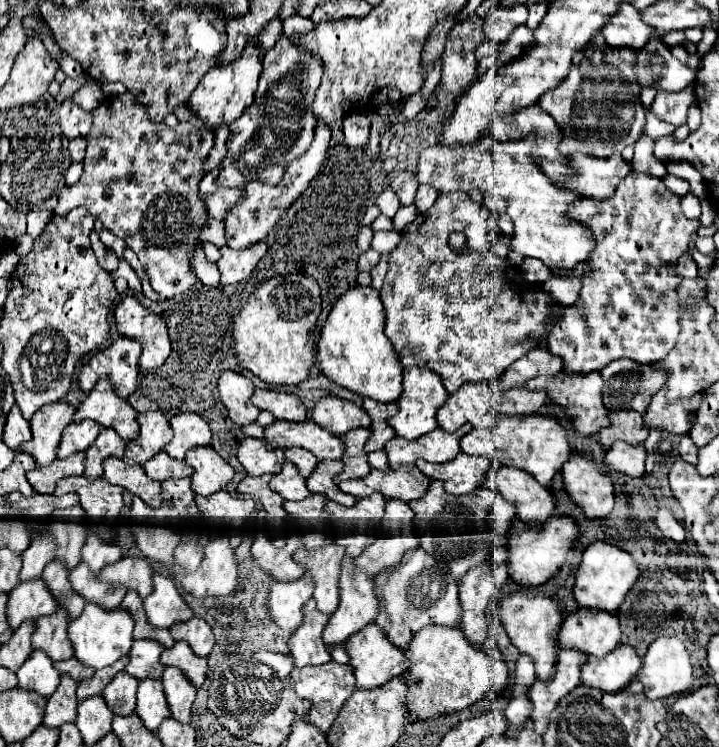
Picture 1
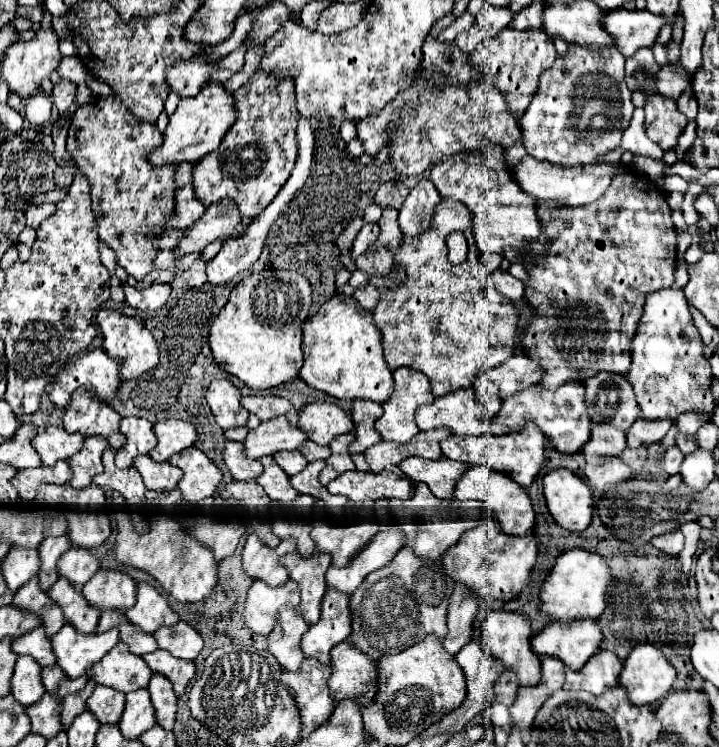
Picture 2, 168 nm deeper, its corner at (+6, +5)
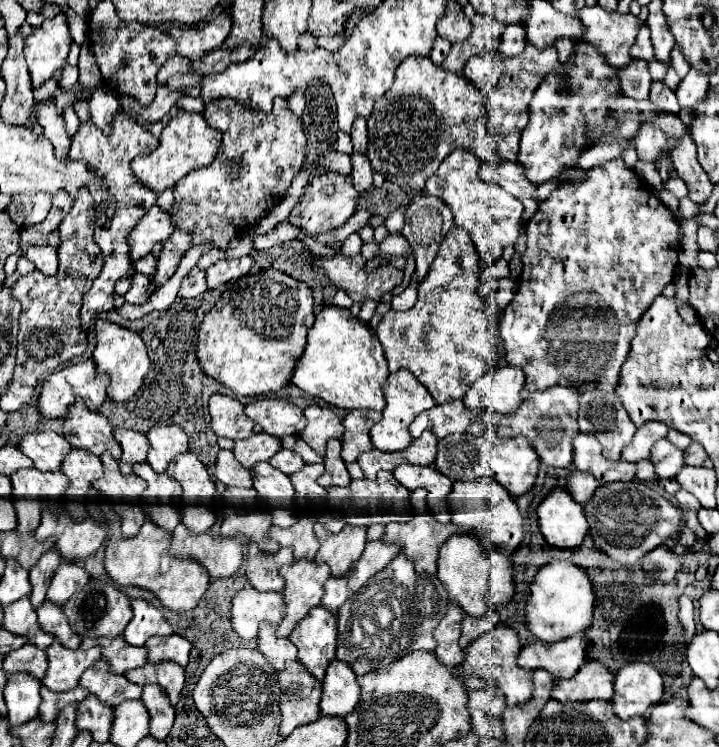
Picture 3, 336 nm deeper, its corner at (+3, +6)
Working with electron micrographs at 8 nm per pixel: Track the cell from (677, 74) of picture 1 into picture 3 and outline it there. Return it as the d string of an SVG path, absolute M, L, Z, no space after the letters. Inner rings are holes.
M634 60L633 64L627 65L619 72L619 76L621 76L621 88L625 96L639 100L648 98L652 84L649 62Z

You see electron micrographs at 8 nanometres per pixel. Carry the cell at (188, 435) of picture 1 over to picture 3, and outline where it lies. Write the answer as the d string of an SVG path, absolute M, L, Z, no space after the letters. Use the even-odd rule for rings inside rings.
M155 426L147 432L151 442L147 462L155 472L165 472L167 464L177 456L189 450L189 438L179 426Z

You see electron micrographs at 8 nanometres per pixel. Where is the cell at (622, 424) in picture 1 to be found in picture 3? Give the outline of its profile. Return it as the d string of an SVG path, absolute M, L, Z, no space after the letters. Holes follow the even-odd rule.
M577 434L573 448L575 470L591 472L599 482L629 482L635 478L637 464L625 460L607 460L601 452L597 436Z

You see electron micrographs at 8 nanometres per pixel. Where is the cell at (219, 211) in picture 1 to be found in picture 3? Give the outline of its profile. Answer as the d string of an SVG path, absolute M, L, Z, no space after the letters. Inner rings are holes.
M155 204L143 216L143 220L139 220L131 236L127 238L131 246L131 258L139 260L141 256L145 256L147 252L151 252L153 244L167 240L167 236L171 236L173 230L175 230L175 224L171 218L171 210L163 210Z

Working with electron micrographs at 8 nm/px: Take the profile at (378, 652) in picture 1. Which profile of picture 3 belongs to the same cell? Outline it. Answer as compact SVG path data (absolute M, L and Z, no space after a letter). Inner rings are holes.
M333 660L323 678L321 714L327 716L347 716L359 704L359 684L353 668L347 662Z

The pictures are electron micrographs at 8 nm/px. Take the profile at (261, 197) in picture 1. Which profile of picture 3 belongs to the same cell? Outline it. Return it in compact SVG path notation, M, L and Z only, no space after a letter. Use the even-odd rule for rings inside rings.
M175 230L165 242L163 242L163 250L159 254L159 262L157 262L157 274L155 280L157 284L163 284L165 280L169 280L175 272L175 268L179 266L183 254L191 248L191 234L189 232L179 232Z

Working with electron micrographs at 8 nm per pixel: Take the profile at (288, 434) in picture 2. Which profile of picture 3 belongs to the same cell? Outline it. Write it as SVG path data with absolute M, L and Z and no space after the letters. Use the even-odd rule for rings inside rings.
M259 432L259 434L253 434L245 440L235 440L233 454L245 468L253 468L257 462L269 460L281 448L283 448L281 438L271 436L267 432Z

